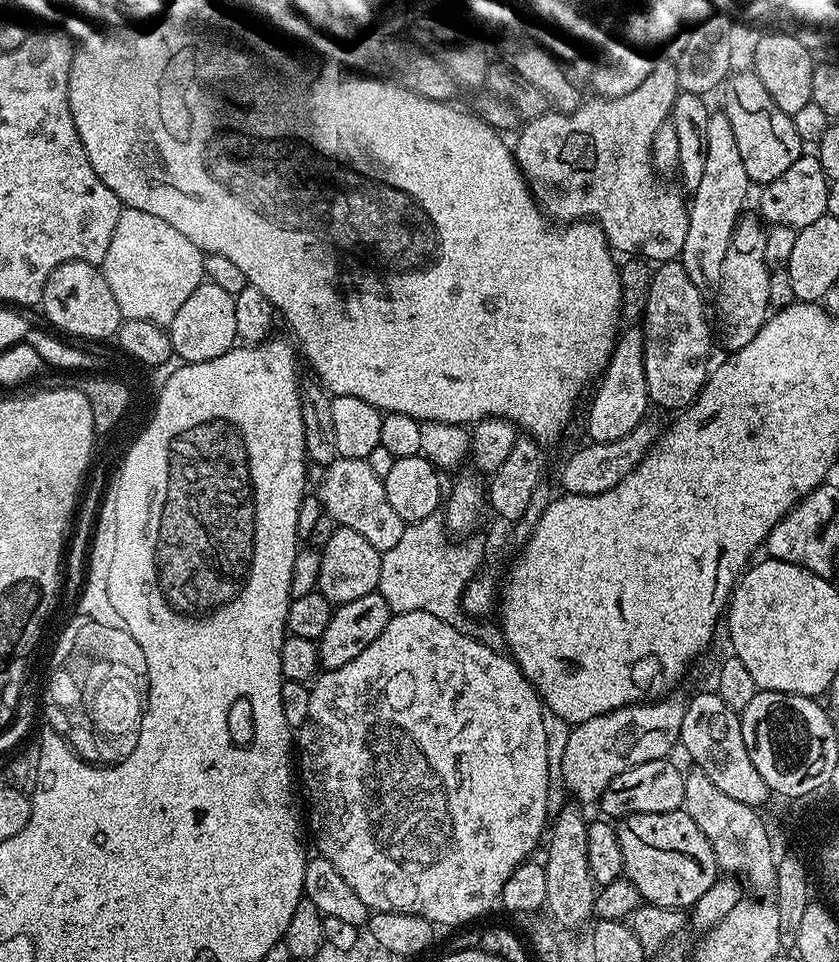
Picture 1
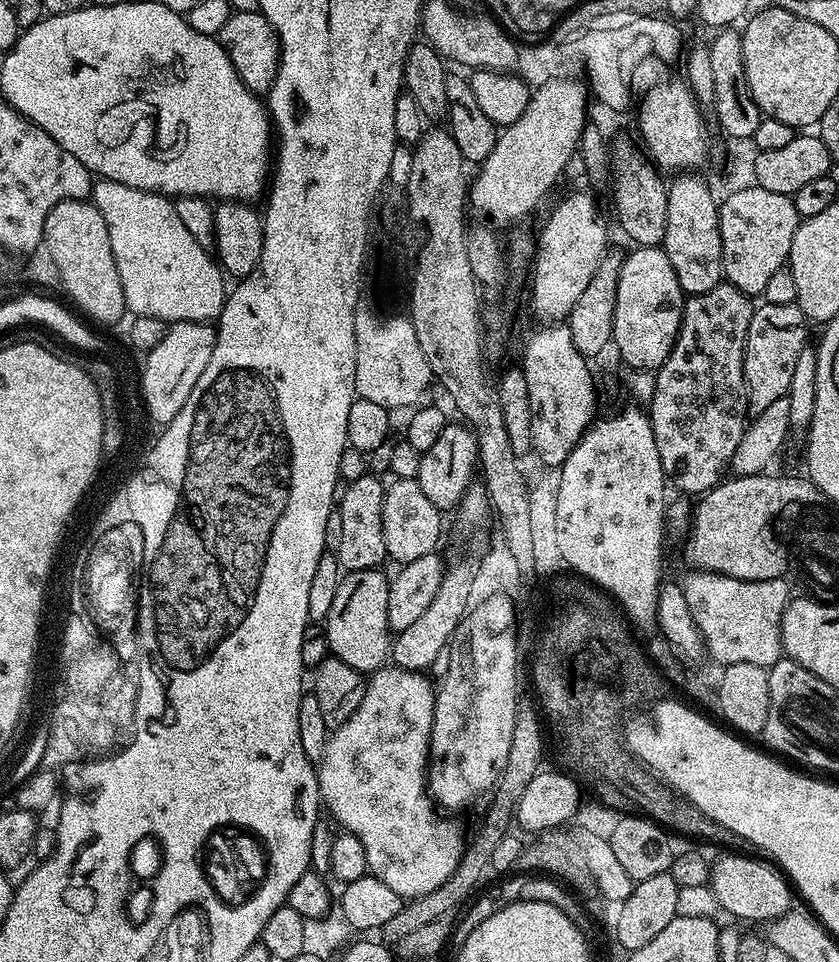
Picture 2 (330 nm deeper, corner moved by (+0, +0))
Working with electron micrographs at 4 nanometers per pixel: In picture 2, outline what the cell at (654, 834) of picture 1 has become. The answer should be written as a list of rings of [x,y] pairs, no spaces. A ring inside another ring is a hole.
[[[724,854],[717,864],[713,863],[710,868],[712,893],[723,911],[725,908],[730,915],[737,916],[740,920],[777,920],[793,907],[793,889],[779,867],[773,866],[767,859],[751,860],[752,858],[748,854]]]

